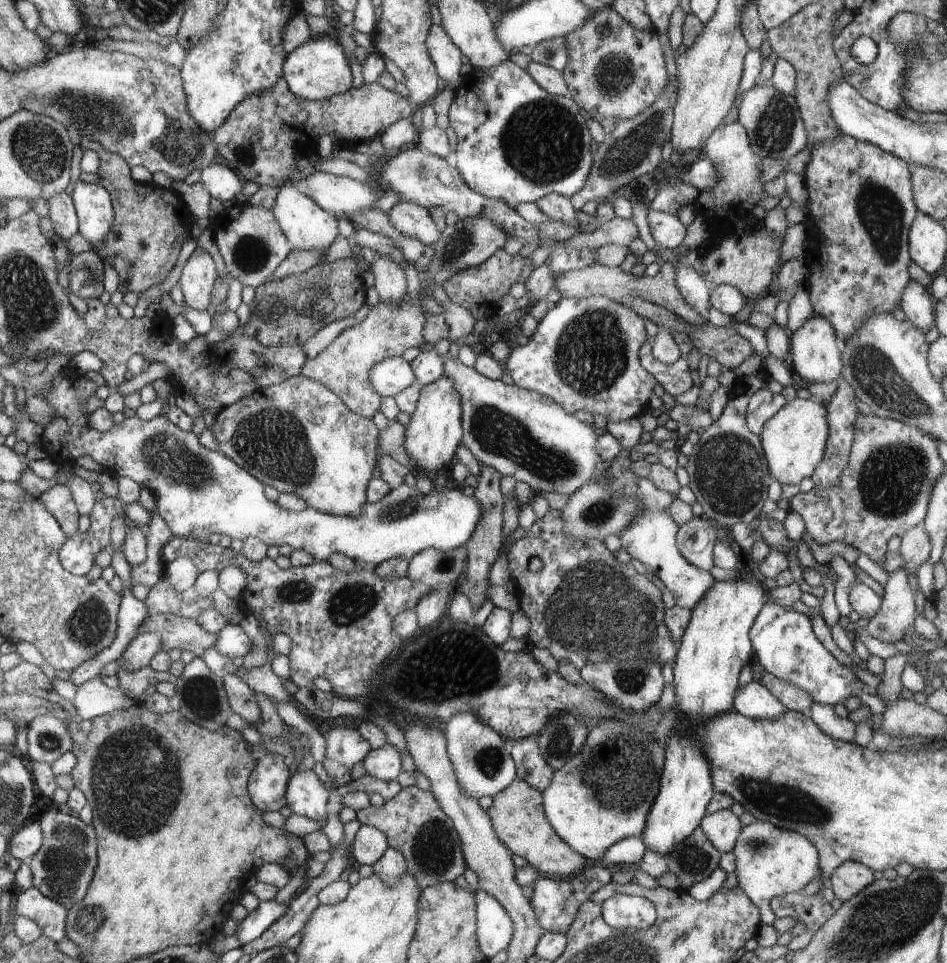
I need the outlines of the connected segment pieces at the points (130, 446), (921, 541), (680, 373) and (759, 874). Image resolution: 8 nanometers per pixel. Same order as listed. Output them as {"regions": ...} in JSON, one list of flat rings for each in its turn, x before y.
{"regions":[[[70,365,64,367,51,382,51,389,40,391,36,396,42,396,55,410,52,420,42,426,43,435,40,444,48,459,58,464,58,438,60,438,60,460,76,462,80,456,88,456,98,462,103,470,115,477,128,477,137,482,142,488,148,488,155,497,155,505,160,516,170,528,174,537,208,541,215,533,226,534,234,540,254,537,268,546,288,544,293,550,300,548,313,555,314,562,328,563,334,552,340,552,356,563,375,569,380,563,390,559,403,558,410,560,420,551,435,548,444,552,460,548,475,534,483,520,483,506,476,498,466,496,460,489,450,489,443,485,434,484,429,496,423,496,415,487,404,484,380,497,378,502,369,503,363,508,361,516,337,515,320,512,312,507,301,511,291,511,282,508,278,503,270,501,264,493,264,484,256,480,247,469,240,468,231,457,220,451,207,449,198,441,193,431,184,431,172,424,167,417,158,415,149,421,136,415,115,424,106,432,91,429,88,424,89,414,80,412,80,394,96,394,97,385,88,378,74,376]],[[922,524,912,527,901,536,900,556,905,565,901,569,907,574,916,574,918,566,930,558,931,540]],[[652,342,643,344,639,352,639,359,643,361,644,368,656,377,661,391,668,392,676,397,682,392,689,392,694,386,691,371,686,361,687,356,682,355,675,363,664,364,653,355]],[[764,821,752,822,742,827,742,832,731,850,735,856,739,887,759,908,761,925,773,926,775,917,771,900,788,893,803,891,804,886,820,874,817,848,801,834,781,829]]]}

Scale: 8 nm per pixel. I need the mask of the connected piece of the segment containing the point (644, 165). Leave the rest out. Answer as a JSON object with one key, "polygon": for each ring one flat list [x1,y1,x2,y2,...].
{"polygon":[[677,78,669,81,666,92,651,106,631,119,619,119,615,130,605,134,604,142,599,144,595,154,595,166,586,186,571,196,572,206,578,211,590,200,604,203,624,184,636,180,638,176,656,170,662,160,660,148,670,140,673,127,673,106,677,99]]}

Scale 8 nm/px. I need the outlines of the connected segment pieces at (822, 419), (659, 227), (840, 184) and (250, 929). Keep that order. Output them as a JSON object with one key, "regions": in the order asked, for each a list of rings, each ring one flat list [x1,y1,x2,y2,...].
{"regions":[[[796,397,788,401,774,416,764,423,759,434,769,473,782,484,800,484,811,476,825,453,829,435,825,405,812,399]],[[650,210,647,220,650,234,660,247,674,249,686,236,687,226,682,225,676,215]],[[840,134,833,137,832,140,824,142,820,146,814,148,810,155,810,159,805,166,803,181,807,186,807,204,806,213,807,220,804,222,807,228,807,251,806,265,808,269,806,282,807,293,813,308,814,314,824,317,835,330,836,336,842,343,845,343,857,331,868,317,873,313,888,313,892,315,894,310,900,306,906,285,911,281,909,273,910,264,913,263,912,257,909,255,908,235,909,228,918,212,913,197,913,188,911,181,911,172,909,166,903,160,895,157,893,154,884,152,875,144,856,140,850,135]],[[260,901,258,907,249,912,246,918,239,922,236,938,238,946,256,940,276,919,279,919,287,911,286,904,278,904,273,901]]]}

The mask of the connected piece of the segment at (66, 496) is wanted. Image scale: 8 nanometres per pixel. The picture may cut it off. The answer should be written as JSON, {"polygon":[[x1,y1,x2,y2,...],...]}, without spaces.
{"polygon":[[52,485,48,490,45,490,41,495,38,496,38,500,54,514,59,521,60,527,64,528,64,532,71,536,78,533,78,519,79,509,75,503,72,491,65,485]]}

